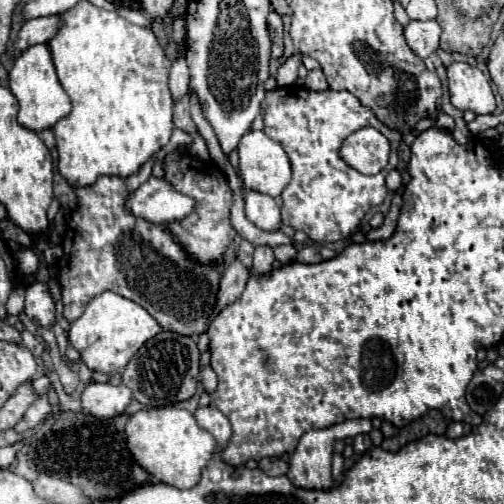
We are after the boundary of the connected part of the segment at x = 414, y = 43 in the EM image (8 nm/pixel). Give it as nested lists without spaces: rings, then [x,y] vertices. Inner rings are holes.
[[[428,19],[428,21],[410,21],[404,27],[404,37],[406,37],[408,47],[420,59],[426,59],[430,53],[434,53],[438,49],[440,25],[434,19]]]

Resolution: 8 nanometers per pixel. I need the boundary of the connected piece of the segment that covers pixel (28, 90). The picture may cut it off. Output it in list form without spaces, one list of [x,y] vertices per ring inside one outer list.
[[[34,45],[28,47],[16,61],[12,71],[8,73],[8,81],[10,81],[10,91],[14,93],[14,97],[18,99],[20,111],[18,111],[18,123],[34,133],[42,133],[46,129],[52,129],[62,117],[66,117],[70,113],[70,99],[66,95],[66,91],[62,89],[54,65],[52,65],[52,57],[48,51],[48,45]]]

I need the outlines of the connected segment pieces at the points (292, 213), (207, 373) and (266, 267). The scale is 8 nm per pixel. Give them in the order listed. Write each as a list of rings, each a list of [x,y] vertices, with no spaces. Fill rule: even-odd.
[[[298,85],[276,87],[266,91],[262,107],[266,135],[284,147],[292,163],[292,181],[282,191],[282,223],[294,227],[296,231],[304,231],[314,243],[322,245],[348,237],[358,227],[364,213],[372,205],[380,205],[386,199],[388,189],[385,177],[386,173],[397,167],[402,135],[378,123],[374,113],[362,107],[358,99],[348,91],[310,91]],[[362,127],[378,129],[387,137],[391,146],[387,167],[378,175],[370,177],[360,175],[338,157],[340,141]]]
[[[210,367],[202,369],[202,373],[200,373],[200,381],[202,381],[202,387],[204,387],[206,393],[214,393],[218,381],[216,381],[216,375],[214,375],[214,371],[212,371]]]
[[[256,247],[252,271],[254,273],[268,273],[268,271],[272,271],[274,265],[276,265],[276,257],[274,257],[272,247]]]

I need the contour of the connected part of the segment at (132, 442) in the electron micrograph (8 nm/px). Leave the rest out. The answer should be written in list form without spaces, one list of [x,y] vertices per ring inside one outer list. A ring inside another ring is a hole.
[[[177,405],[143,409],[130,415],[126,421],[126,443],[152,481],[174,485],[178,489],[192,489],[216,451],[214,437],[198,427],[192,413]]]

